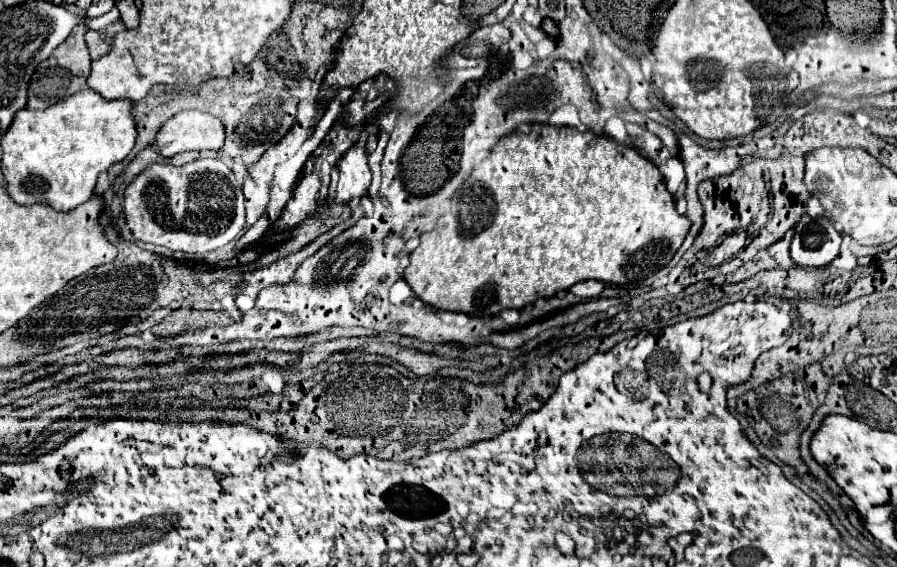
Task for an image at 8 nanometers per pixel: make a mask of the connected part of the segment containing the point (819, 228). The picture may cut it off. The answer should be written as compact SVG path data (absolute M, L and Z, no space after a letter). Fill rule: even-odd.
M803 216L791 242L791 258L801 268L825 268L839 256L841 234L825 218Z

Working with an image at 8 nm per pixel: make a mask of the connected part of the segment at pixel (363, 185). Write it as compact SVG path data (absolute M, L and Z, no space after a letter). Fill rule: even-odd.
M349 148L345 158L339 162L339 184L335 194L335 204L349 204L353 198L367 194L371 186L371 170L367 166L365 148Z

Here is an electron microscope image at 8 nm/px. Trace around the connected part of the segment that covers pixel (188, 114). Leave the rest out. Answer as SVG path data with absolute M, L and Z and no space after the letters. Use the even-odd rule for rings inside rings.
M183 110L161 126L155 148L163 158L169 158L185 150L219 150L223 140L223 120L201 110Z

